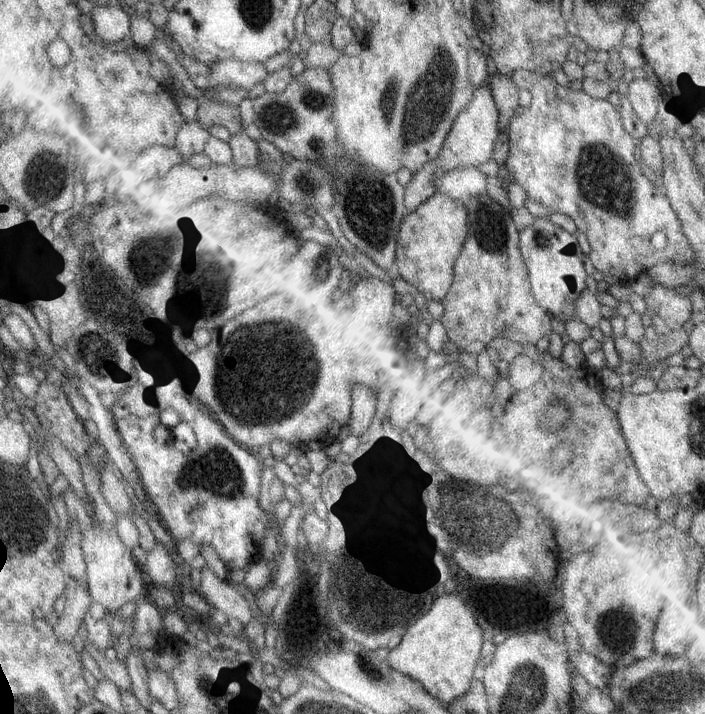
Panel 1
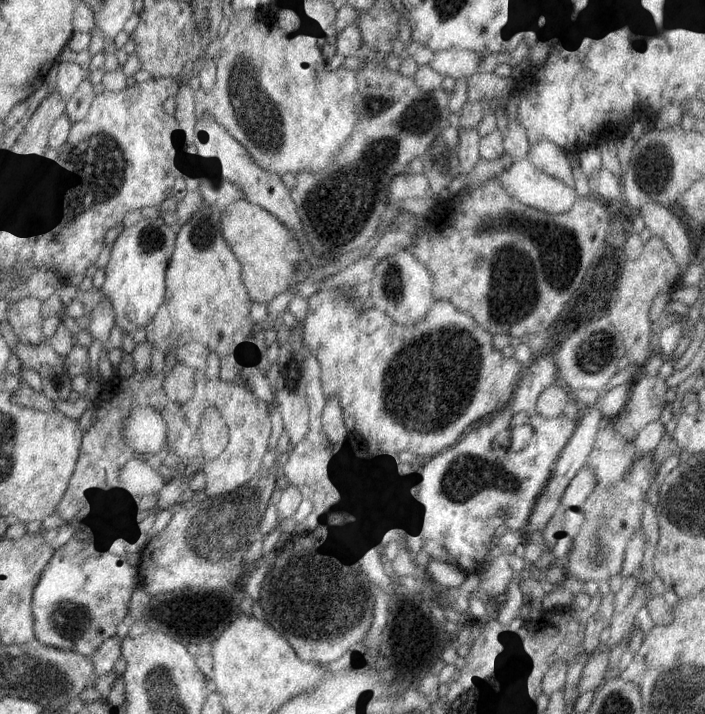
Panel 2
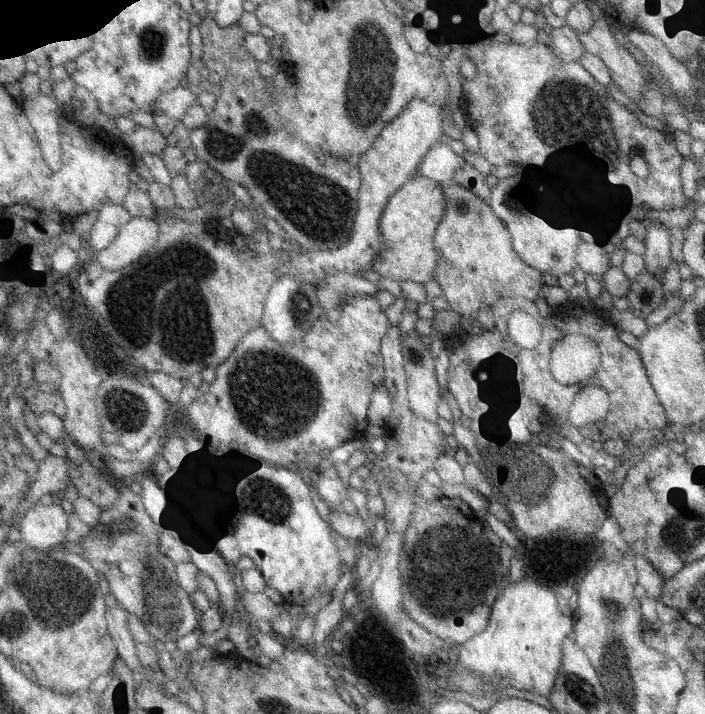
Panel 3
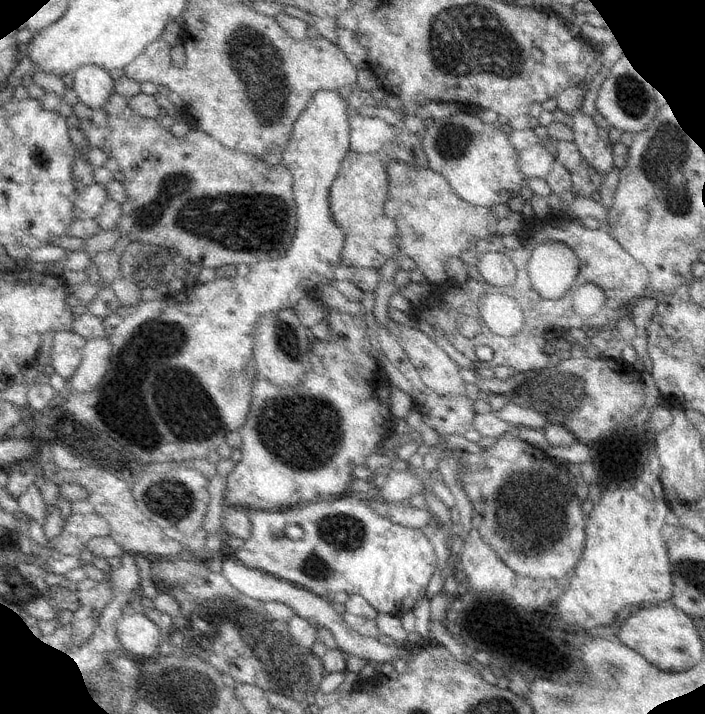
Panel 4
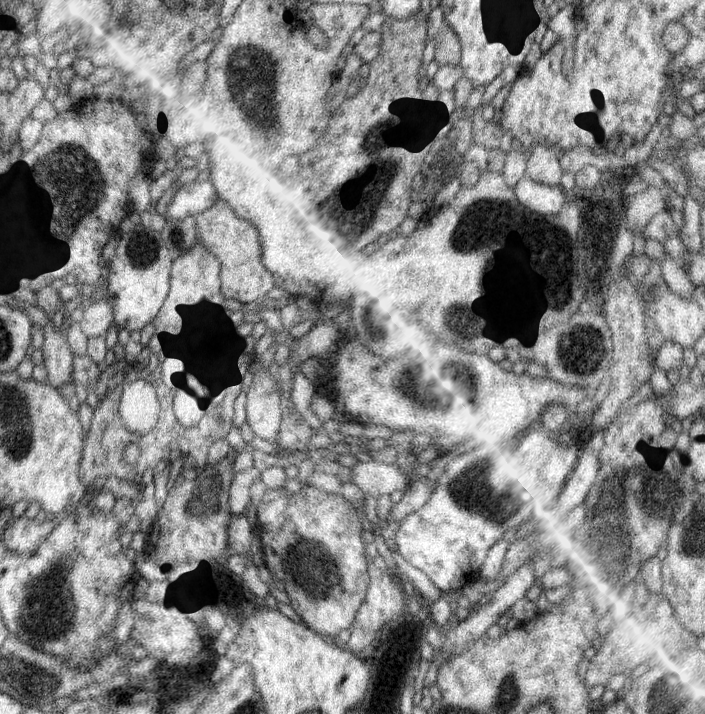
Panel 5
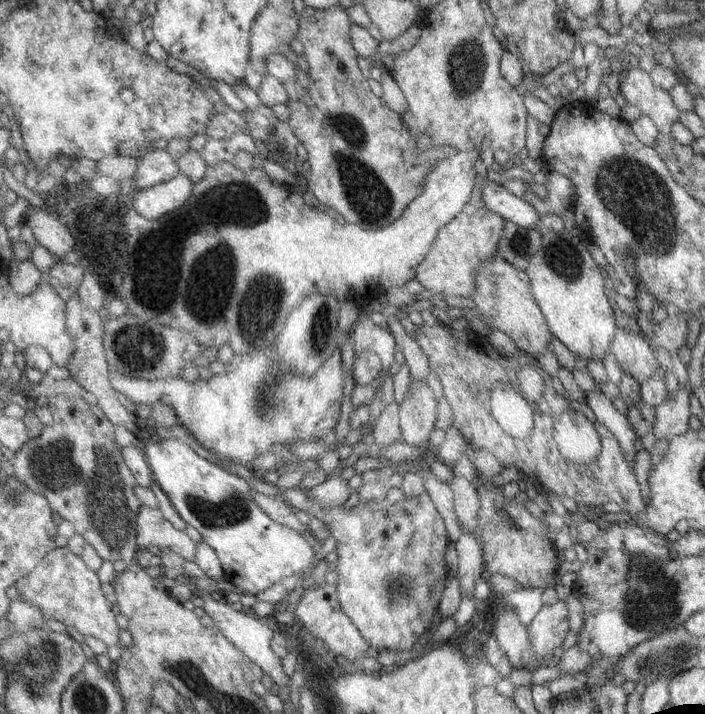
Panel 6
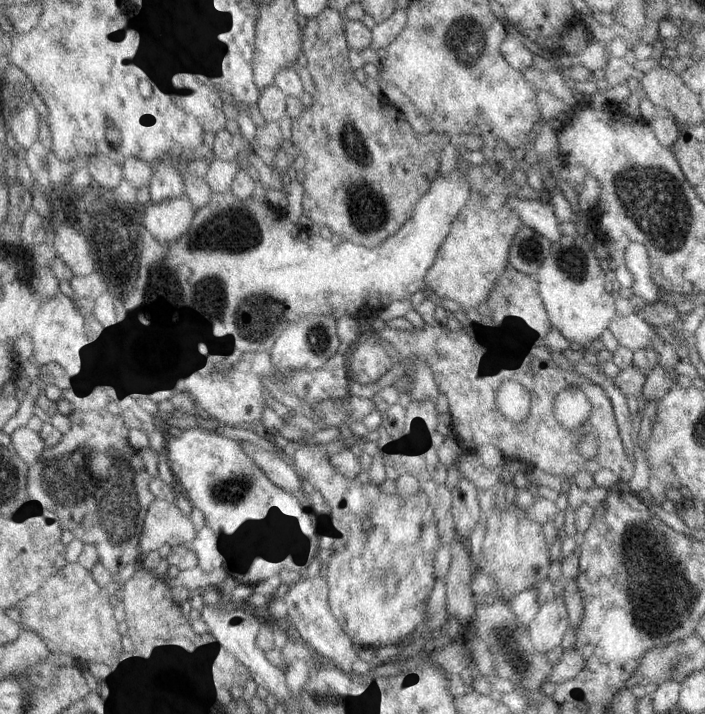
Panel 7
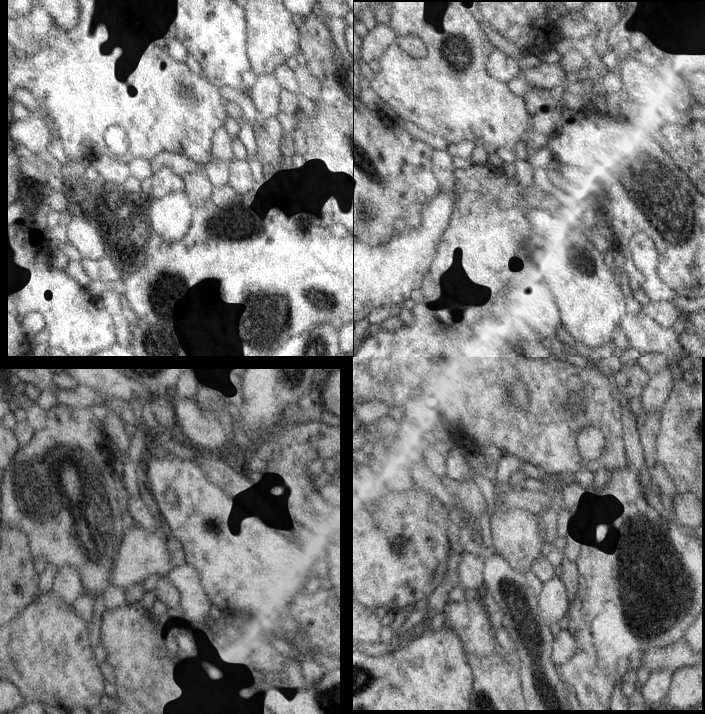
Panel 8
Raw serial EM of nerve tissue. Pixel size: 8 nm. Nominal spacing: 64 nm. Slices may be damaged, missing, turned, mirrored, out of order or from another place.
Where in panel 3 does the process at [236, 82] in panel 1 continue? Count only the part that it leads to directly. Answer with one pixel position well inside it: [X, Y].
[175, 104]

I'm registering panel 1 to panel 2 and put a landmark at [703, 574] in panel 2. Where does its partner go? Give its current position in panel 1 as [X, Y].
[15, 599]

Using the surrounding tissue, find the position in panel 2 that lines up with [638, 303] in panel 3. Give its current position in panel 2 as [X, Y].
[66, 389]

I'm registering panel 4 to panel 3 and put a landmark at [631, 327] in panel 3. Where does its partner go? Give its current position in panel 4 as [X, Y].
[588, 211]

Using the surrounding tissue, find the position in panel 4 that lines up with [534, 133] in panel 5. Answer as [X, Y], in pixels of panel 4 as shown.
[55, 322]

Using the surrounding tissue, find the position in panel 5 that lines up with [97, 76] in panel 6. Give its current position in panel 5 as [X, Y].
[579, 65]

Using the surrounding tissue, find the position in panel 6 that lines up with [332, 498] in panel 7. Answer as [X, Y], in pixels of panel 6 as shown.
[331, 522]

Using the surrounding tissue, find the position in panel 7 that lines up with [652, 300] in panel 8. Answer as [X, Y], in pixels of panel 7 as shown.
[644, 302]

